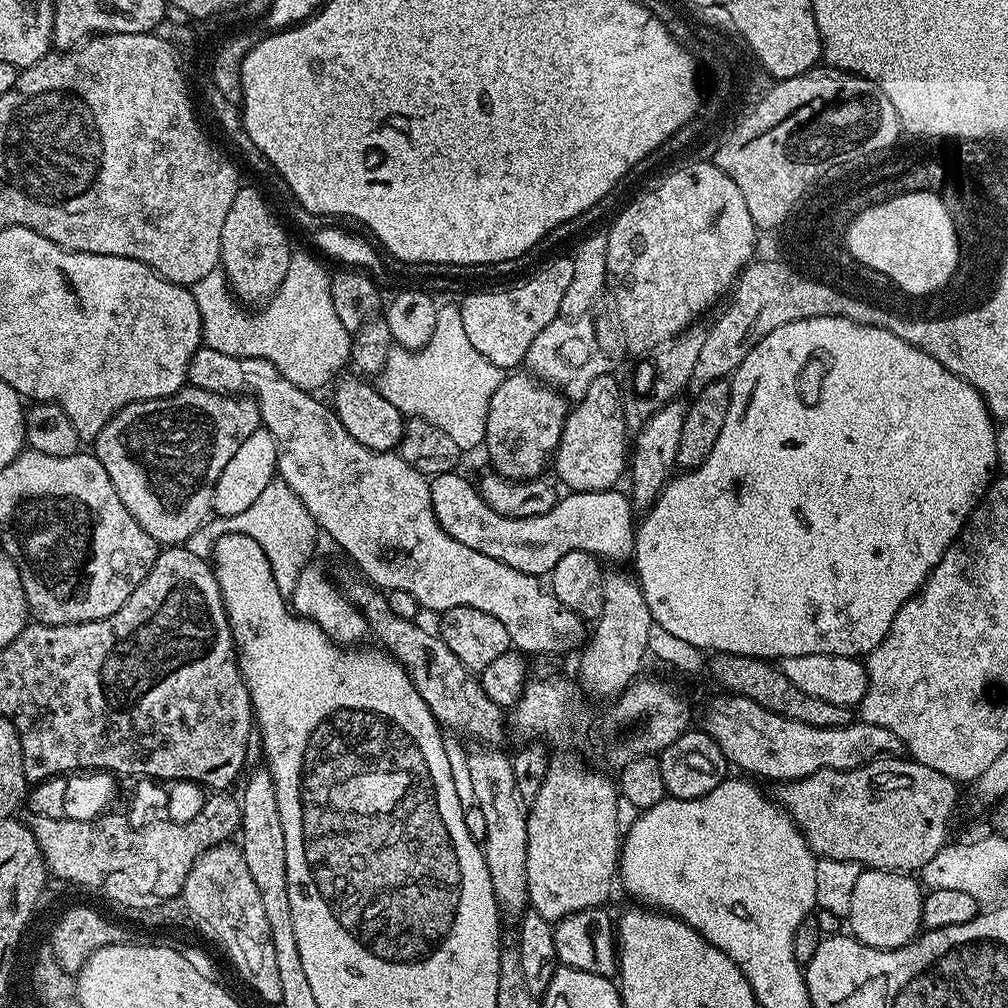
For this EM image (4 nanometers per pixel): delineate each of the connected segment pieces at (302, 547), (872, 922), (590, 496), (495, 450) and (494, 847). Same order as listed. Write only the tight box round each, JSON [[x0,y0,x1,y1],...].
[[186,478,318,598],[846,871,925,948],[430,472,634,576],[482,371,570,482],[468,746,529,917]]

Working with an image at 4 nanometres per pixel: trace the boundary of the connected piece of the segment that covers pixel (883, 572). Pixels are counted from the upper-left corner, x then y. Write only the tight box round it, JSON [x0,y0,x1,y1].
[634,316,998,658]

